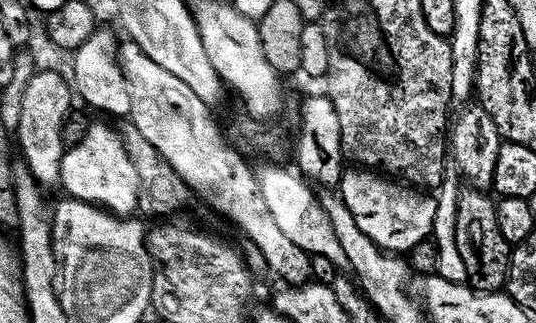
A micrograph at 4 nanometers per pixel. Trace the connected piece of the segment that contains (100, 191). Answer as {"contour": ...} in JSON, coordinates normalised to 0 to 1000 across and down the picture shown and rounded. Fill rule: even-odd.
{"contour":[[[181,372],[168,378],[155,430],[119,471],[112,498],[110,563],[131,613],[177,628],[209,663],[233,672],[256,644],[259,548],[211,387]]]}

